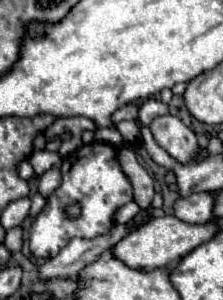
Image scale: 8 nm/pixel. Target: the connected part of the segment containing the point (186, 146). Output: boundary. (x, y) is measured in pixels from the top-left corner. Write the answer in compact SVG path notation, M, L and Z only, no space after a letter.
M174 115L156 117L150 123L150 131L154 135L154 141L180 163L192 161L194 155L198 153L198 143L196 143L194 131L188 129Z

